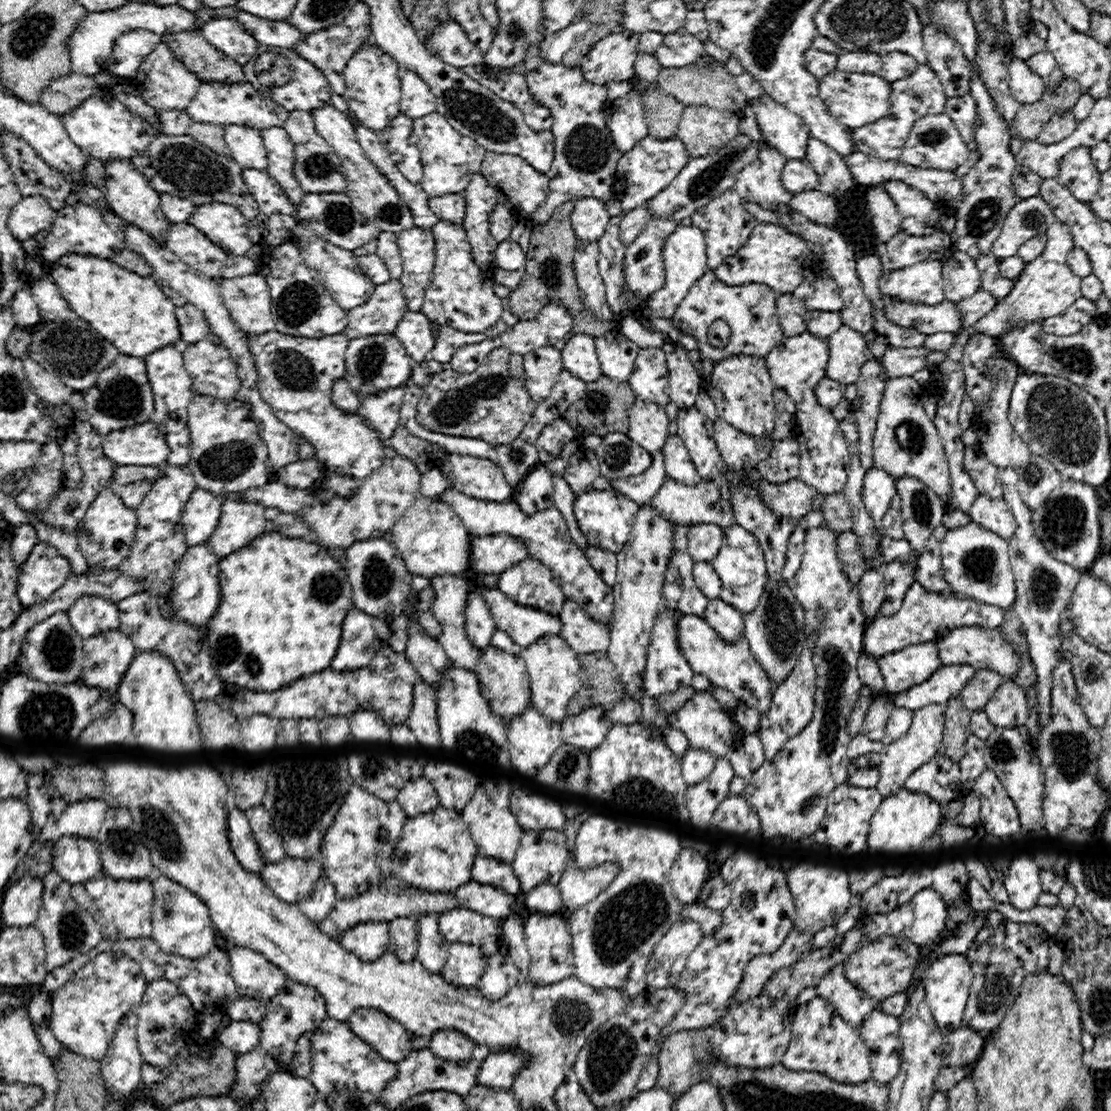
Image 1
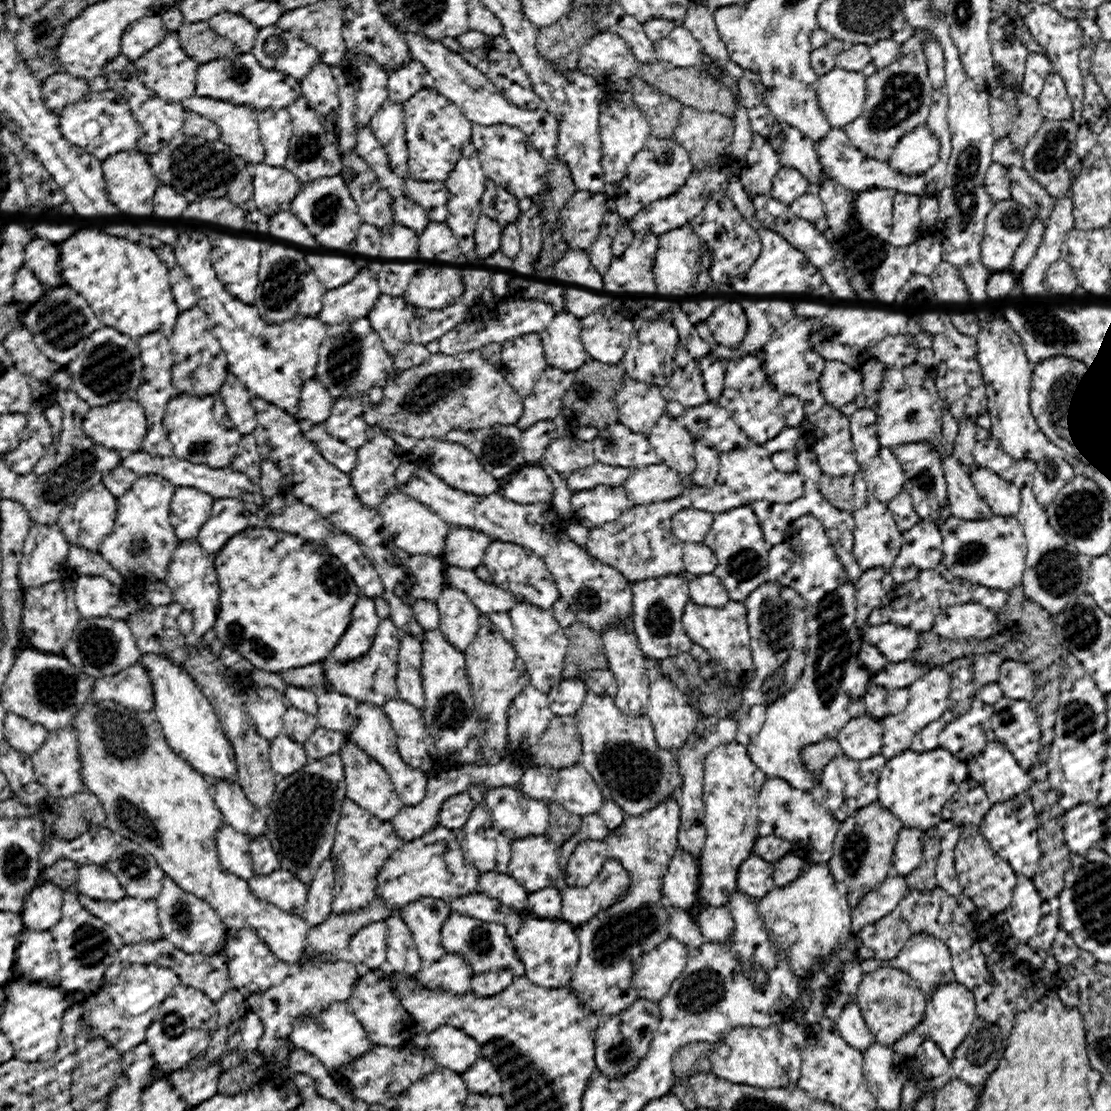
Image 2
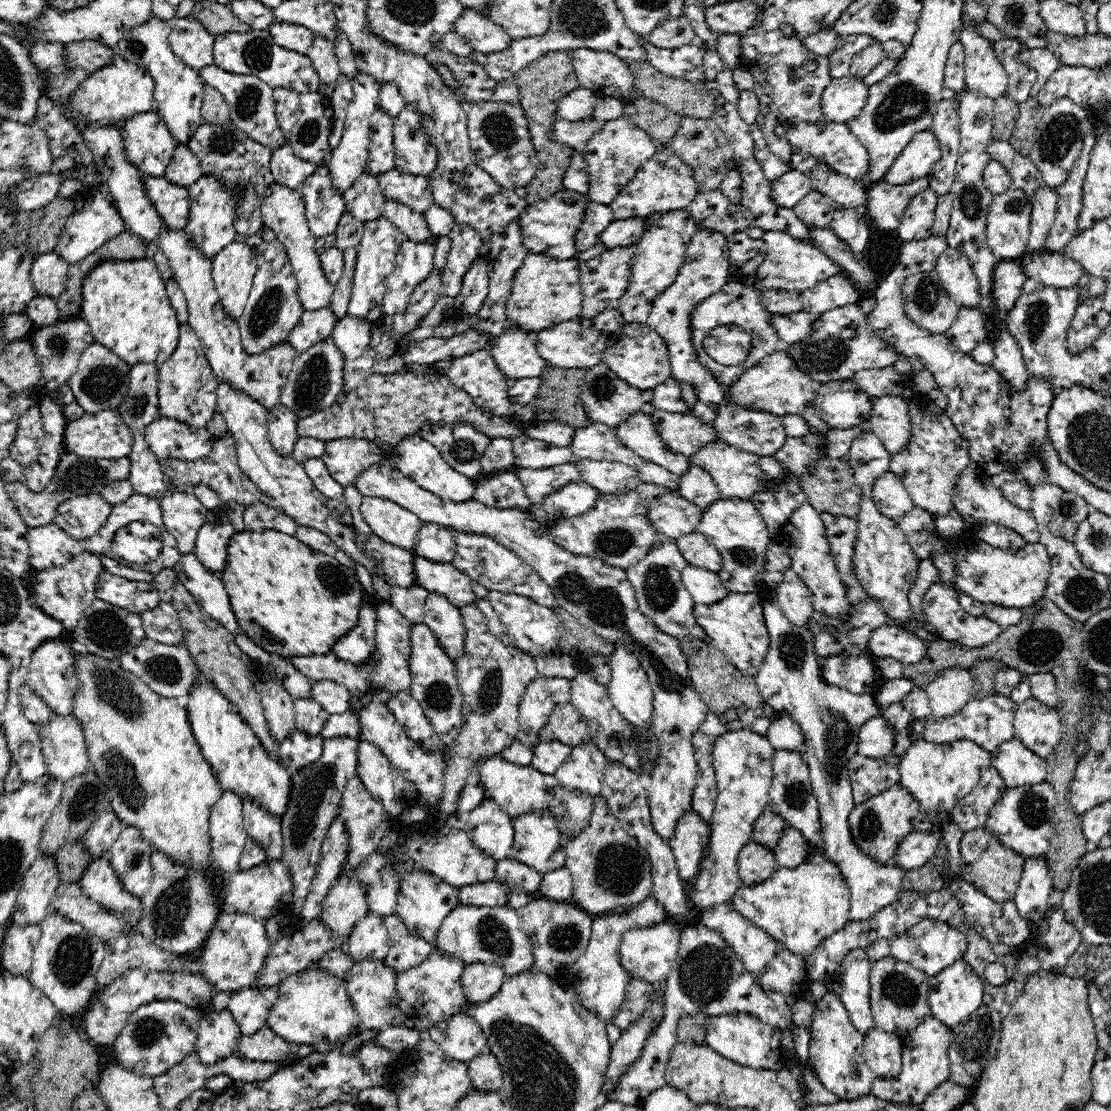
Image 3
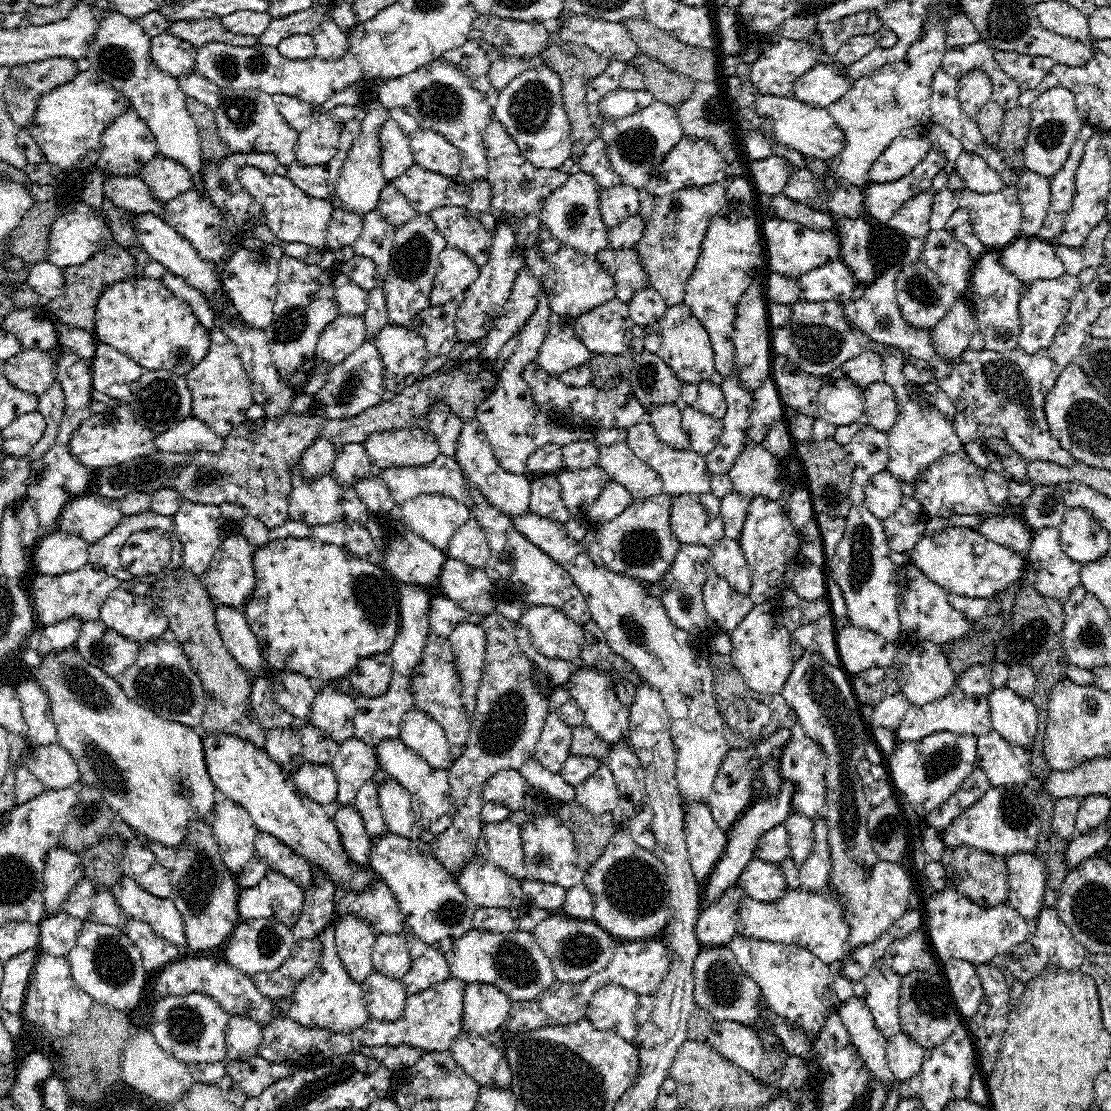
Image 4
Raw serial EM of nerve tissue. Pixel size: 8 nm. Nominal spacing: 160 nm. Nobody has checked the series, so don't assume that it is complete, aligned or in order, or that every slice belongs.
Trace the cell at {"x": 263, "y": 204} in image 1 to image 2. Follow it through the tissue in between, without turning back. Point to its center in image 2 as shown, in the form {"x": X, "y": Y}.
{"x": 274, "y": 189}

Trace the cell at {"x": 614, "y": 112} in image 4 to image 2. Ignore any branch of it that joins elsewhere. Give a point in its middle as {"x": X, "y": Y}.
{"x": 468, "y": 88}

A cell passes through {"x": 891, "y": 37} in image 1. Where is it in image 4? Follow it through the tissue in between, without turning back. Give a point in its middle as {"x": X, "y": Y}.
{"x": 904, "y": 14}

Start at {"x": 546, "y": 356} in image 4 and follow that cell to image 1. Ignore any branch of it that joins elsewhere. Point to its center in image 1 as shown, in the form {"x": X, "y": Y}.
{"x": 580, "y": 357}

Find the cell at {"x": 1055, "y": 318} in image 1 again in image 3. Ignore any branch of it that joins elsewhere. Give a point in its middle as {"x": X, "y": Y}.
{"x": 1091, "y": 317}

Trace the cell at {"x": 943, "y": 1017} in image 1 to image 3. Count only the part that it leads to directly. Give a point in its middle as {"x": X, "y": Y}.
{"x": 954, "y": 993}

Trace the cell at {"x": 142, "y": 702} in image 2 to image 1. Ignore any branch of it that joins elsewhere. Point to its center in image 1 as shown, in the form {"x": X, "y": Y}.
{"x": 114, "y": 728}

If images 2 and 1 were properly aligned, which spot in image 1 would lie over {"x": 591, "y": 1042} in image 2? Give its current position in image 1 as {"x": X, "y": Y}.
{"x": 592, "y": 1041}

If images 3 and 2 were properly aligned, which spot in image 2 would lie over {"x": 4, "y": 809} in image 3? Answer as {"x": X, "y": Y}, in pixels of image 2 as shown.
{"x": 4, "y": 821}

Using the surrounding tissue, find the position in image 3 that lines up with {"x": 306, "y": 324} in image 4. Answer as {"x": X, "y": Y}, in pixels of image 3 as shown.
{"x": 277, "y": 326}

